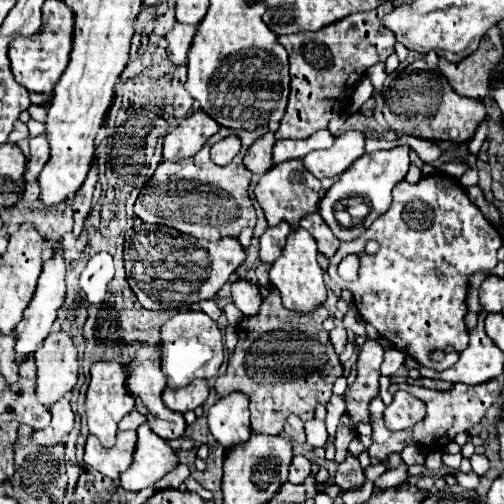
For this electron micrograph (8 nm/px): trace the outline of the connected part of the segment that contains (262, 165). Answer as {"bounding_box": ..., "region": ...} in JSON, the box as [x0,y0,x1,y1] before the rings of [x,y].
{"bounding_box":[244,132,276,176],"region":[[[268,132],[260,140],[256,140],[248,148],[248,154],[244,156],[244,166],[250,172],[258,174],[258,176],[262,176],[264,172],[268,172],[274,166],[274,162],[272,162],[272,148],[274,148],[274,144],[276,144],[276,138],[274,138],[272,132]]]}

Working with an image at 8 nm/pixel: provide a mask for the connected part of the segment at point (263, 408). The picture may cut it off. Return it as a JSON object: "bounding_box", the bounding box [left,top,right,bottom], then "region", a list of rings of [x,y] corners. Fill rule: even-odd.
{"bounding_box":[216,288,342,434],"region":[[[272,288],[260,306],[260,312],[238,324],[238,344],[228,360],[226,374],[216,378],[216,392],[218,396],[226,396],[240,390],[250,398],[252,432],[280,434],[290,414],[296,414],[306,422],[314,418],[316,404],[328,404],[332,386],[336,378],[342,376],[342,364],[322,330],[326,318],[328,312],[322,306],[304,316],[288,312],[280,302],[280,294]],[[272,342],[282,348],[282,352],[272,354]]]}

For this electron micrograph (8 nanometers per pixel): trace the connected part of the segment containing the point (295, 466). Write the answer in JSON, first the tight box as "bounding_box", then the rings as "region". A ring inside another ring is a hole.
{"bounding_box":[290,456,310,484],"region":[[[294,456],[292,466],[290,466],[290,482],[292,484],[304,484],[304,480],[310,476],[310,460],[306,460],[304,456]]]}

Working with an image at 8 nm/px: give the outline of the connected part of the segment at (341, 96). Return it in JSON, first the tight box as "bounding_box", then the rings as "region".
{"bounding_box":[276,4,394,140],"region":[[[382,4],[370,12],[358,12],[318,32],[300,32],[280,36],[278,42],[290,56],[290,100],[286,116],[276,132],[278,140],[304,140],[318,130],[328,128],[328,122],[346,112],[352,94],[366,70],[384,62],[394,52],[394,34],[382,26],[382,16],[392,12],[392,4]]]}

